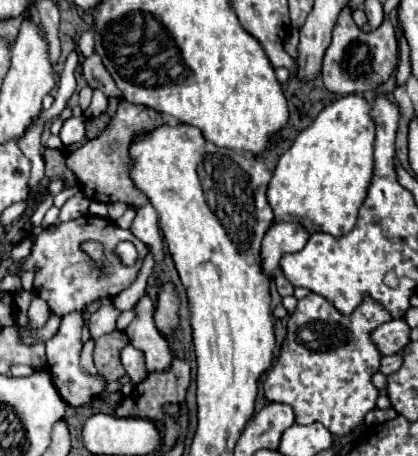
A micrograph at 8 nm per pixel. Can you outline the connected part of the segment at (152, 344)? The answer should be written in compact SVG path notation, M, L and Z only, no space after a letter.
M143 294L133 308L135 318L125 330L131 344L145 352L145 362L147 362L149 372L163 370L163 368L167 368L167 364L171 364L171 350L169 350L167 340L161 338L161 334L155 326L153 310L155 310L155 306L153 306L151 298L147 294Z

